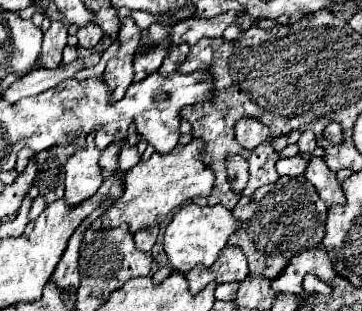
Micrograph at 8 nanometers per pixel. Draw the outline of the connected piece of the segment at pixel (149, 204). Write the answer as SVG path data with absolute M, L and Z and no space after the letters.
M192 139L188 145L176 145L172 153L154 151L148 161L138 161L132 169L124 171L124 193L122 197L106 209L90 227L98 229L114 229L122 223L130 225L132 233L138 233L148 227L160 225L178 205L184 205L192 197L208 197L214 185L214 173L202 163L198 157L202 149L202 141Z

